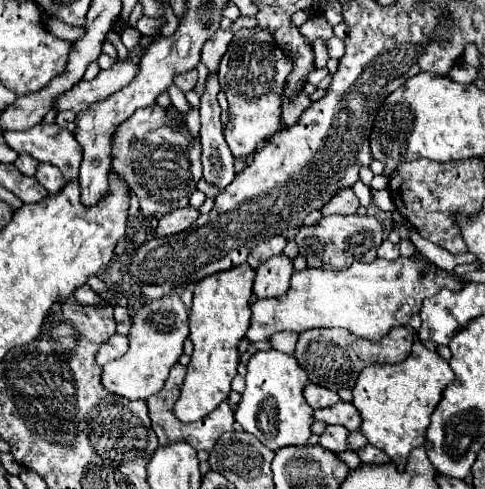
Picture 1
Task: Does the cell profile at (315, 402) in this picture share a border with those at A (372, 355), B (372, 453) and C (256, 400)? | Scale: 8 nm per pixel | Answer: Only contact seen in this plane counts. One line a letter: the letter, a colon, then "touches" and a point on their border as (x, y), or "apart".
A: touches (323, 386)
B: apart
C: touches (305, 398)

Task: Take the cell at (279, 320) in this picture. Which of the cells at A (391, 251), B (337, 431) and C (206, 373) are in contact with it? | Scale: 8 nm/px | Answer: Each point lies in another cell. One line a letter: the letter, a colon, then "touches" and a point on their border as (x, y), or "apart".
A: touches (388, 258)
B: apart
C: touches (249, 321)

